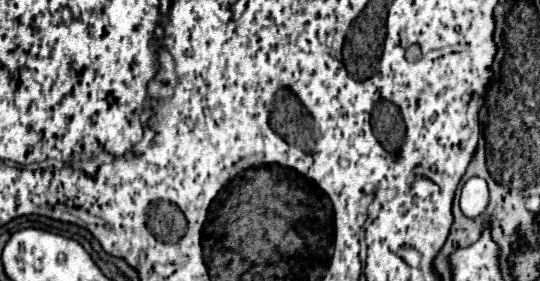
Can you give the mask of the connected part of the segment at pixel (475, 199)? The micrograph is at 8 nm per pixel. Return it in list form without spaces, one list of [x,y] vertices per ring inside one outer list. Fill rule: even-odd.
[[[469,178],[461,188],[461,198],[459,198],[461,212],[475,218],[483,214],[483,210],[487,208],[487,202],[489,202],[487,182],[483,178]]]

